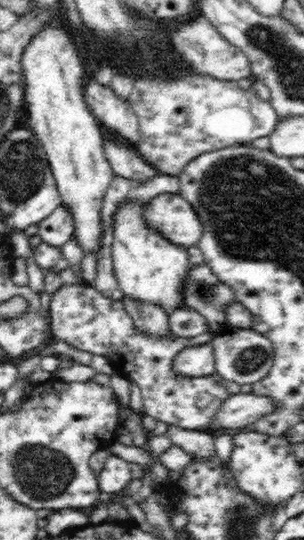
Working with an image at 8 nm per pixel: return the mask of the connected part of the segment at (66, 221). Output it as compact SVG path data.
M61 204L42 222L38 222L38 236L42 242L61 249L73 238L74 226L73 214L69 208L64 208Z

